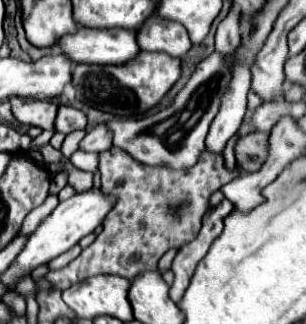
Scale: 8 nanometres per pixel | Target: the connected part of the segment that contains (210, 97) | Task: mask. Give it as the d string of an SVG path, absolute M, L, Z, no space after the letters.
M212 53L210 57L198 63L188 83L162 111L142 119L108 121L106 125L114 133L114 145L122 147L136 161L146 165L168 165L174 169L192 167L198 161L198 155L204 151L206 131L210 129L210 123L218 113L220 97L224 95L230 79L232 79L232 61L220 57L218 53Z

